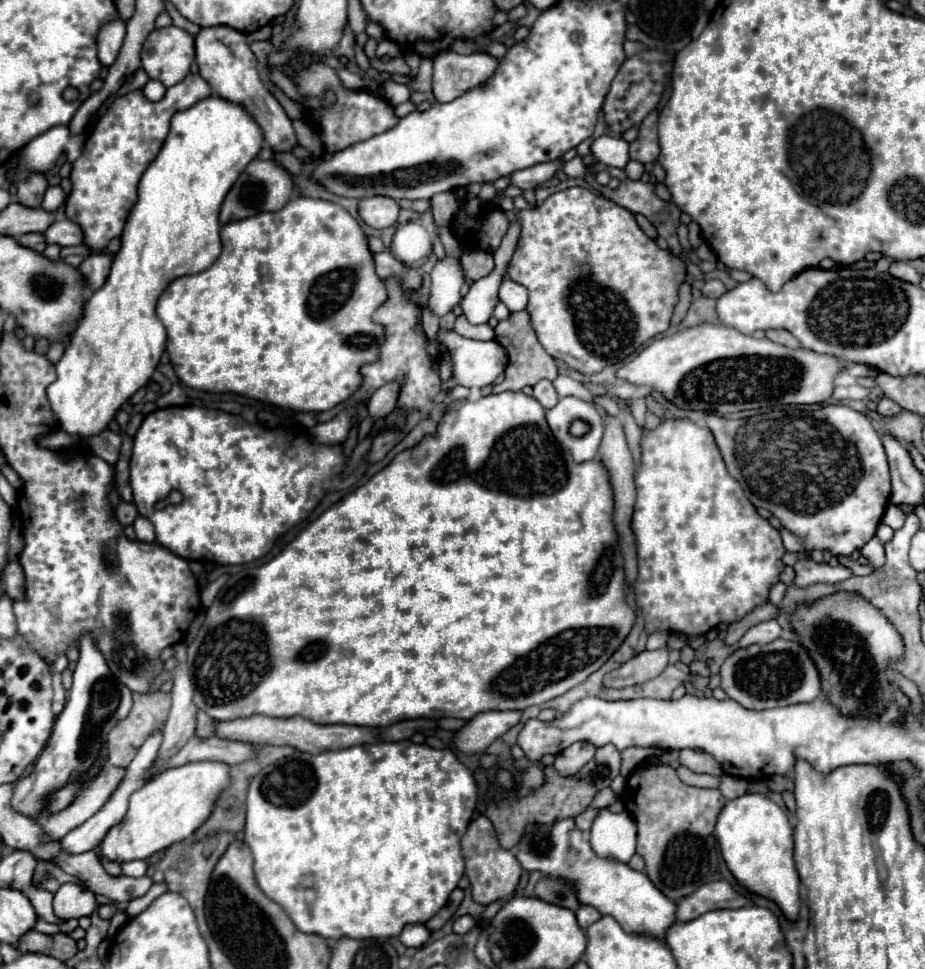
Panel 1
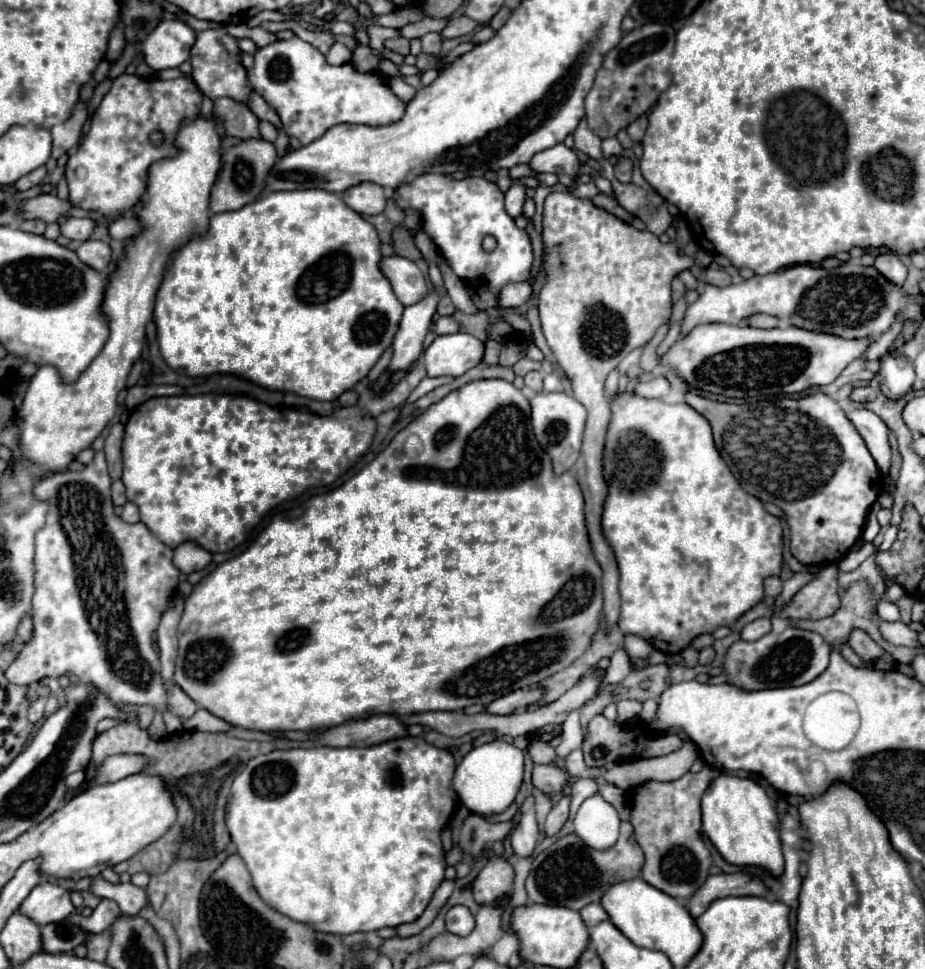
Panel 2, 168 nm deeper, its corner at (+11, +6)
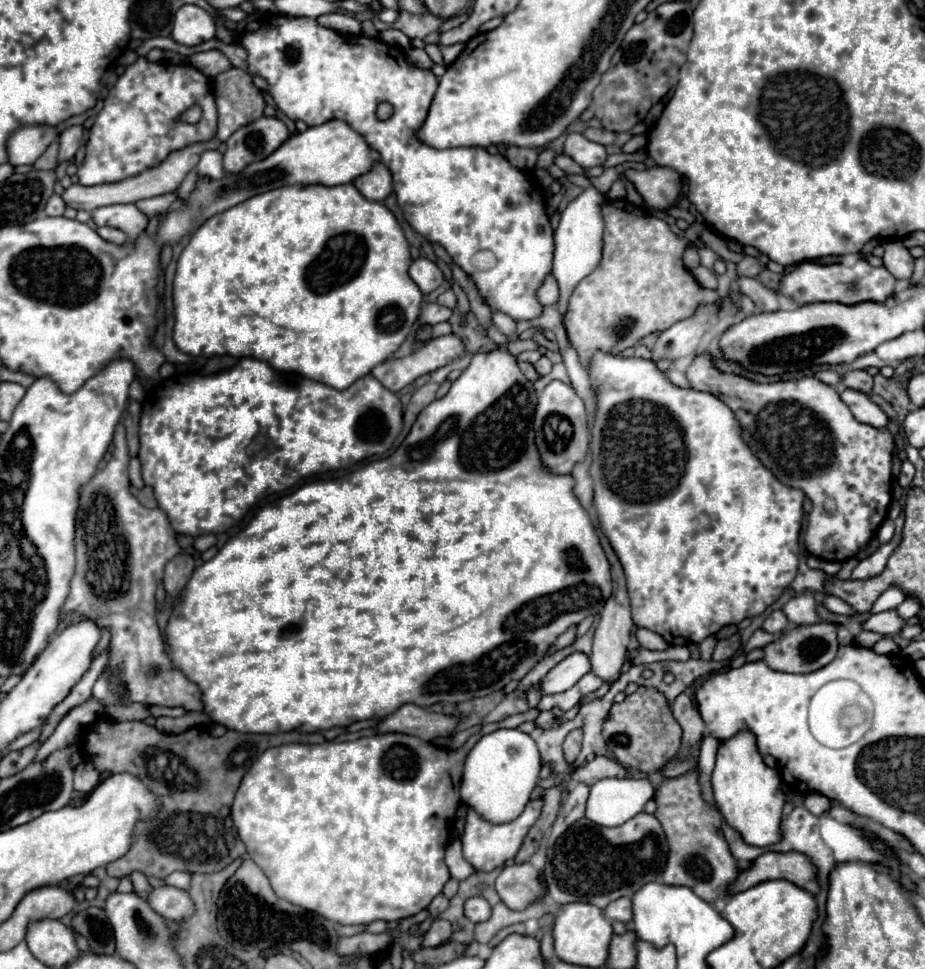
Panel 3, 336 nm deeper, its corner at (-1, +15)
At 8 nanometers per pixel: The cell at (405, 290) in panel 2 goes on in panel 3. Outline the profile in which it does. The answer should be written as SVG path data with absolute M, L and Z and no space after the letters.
M418 258L418 260L412 262L412 266L410 266L410 276L412 276L412 280L420 286L422 294L428 294L428 292L436 290L436 288L444 282L442 270L440 270L434 262L430 262L430 260L426 260L426 258Z

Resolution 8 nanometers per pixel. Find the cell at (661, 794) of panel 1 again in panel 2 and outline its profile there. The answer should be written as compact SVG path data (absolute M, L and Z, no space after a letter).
M706 765L700 773L686 773L680 781L646 781L630 795L630 823L636 841L644 851L642 879L680 901L686 901L706 881L712 865L710 851L706 849L700 831L700 799L718 773L718 769Z

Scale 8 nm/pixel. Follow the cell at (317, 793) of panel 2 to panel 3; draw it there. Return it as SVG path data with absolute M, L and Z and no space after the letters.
M532 708L525 713L509 716L499 723L482 726L478 734L470 736L470 740L460 750L456 750L456 768L452 768L454 764L450 760L448 750L440 750L440 748L432 746L430 742L420 740L418 736L396 734L396 732L378 734L378 736L370 736L370 738L358 738L358 740L352 740L352 742L284 744L284 746L268 748L266 752L262 752L262 756L256 760L256 764L248 770L248 774L244 776L244 780L242 780L242 784L236 792L236 798L234 798L234 804L232 804L232 820L236 824L238 836L244 842L248 856L270 878L270 884L272 884L276 896L280 896L280 898L296 904L296 906L308 908L310 912L322 914L324 918L328 918L332 922L338 922L338 924L370 924L374 920L400 920L400 918L414 916L420 910L424 910L432 902L432 898L436 898L442 892L442 886L450 880L448 866L442 864L442 858L444 858L442 842L444 842L444 850L446 850L450 824L452 824L452 820L456 816L456 810L460 806L462 766L464 766L464 758L466 758L468 750L483 735L500 728L517 728L526 721L534 721L539 713L540 711L537 708Z

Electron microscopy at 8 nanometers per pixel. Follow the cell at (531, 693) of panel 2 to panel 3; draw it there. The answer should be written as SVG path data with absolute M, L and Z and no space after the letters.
M574 652L556 664L542 680L542 694L558 694L572 688L586 672L590 672L590 658L584 652Z

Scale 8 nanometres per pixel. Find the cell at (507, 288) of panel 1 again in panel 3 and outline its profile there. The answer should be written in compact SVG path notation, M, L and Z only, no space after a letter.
M550 274L550 276L544 280L544 284L540 286L540 290L538 290L538 300L540 300L542 306L552 306L552 304L558 302L558 296L560 296L560 292L558 292L556 278Z

